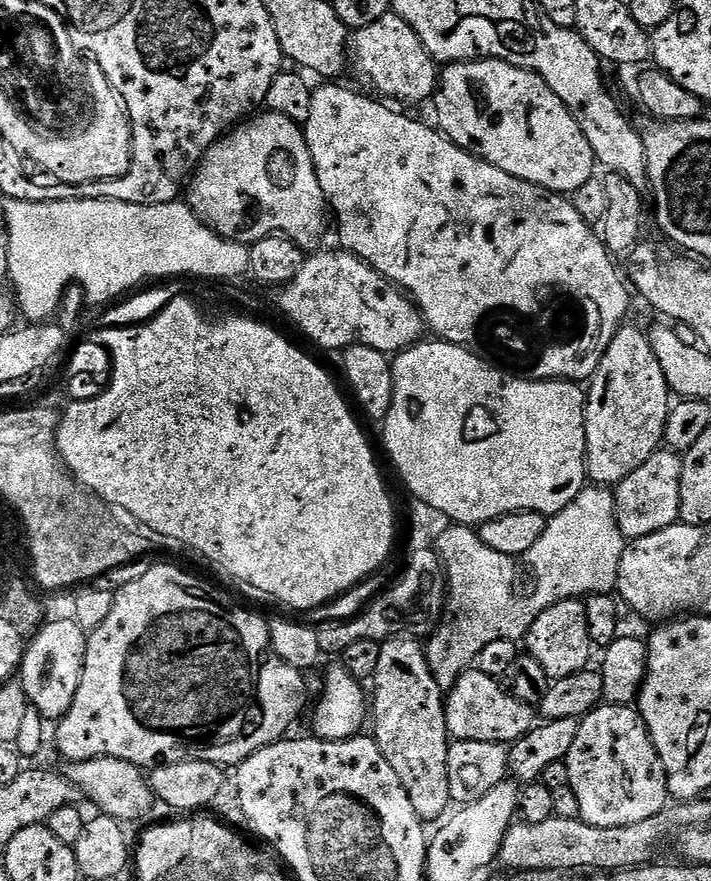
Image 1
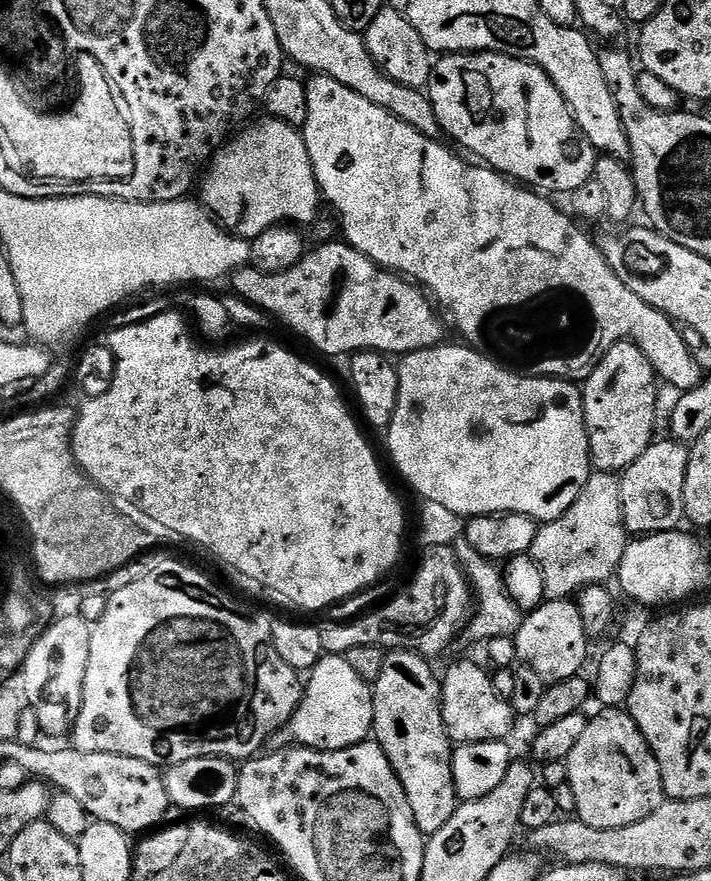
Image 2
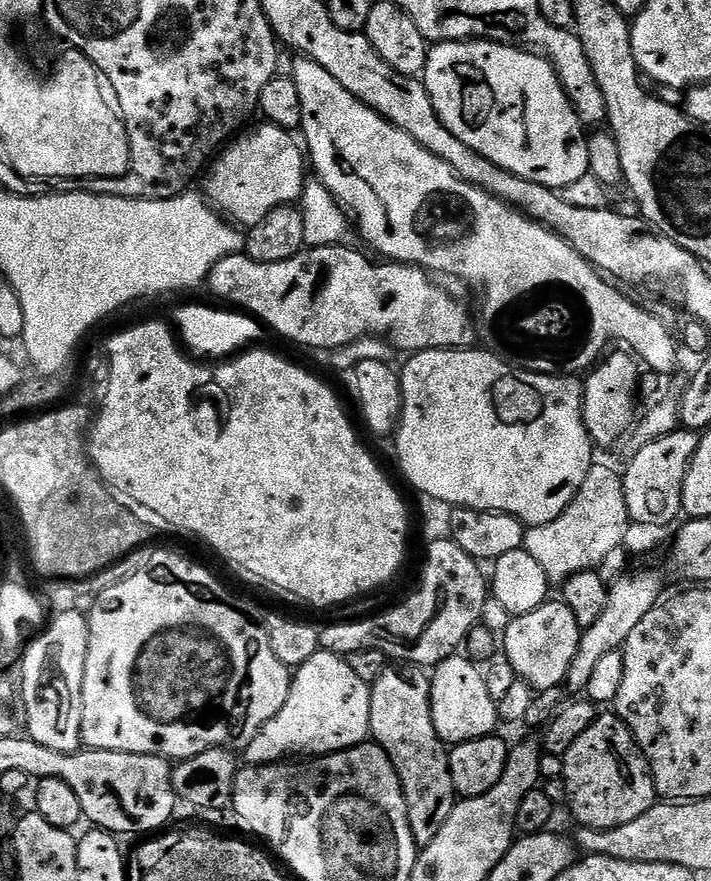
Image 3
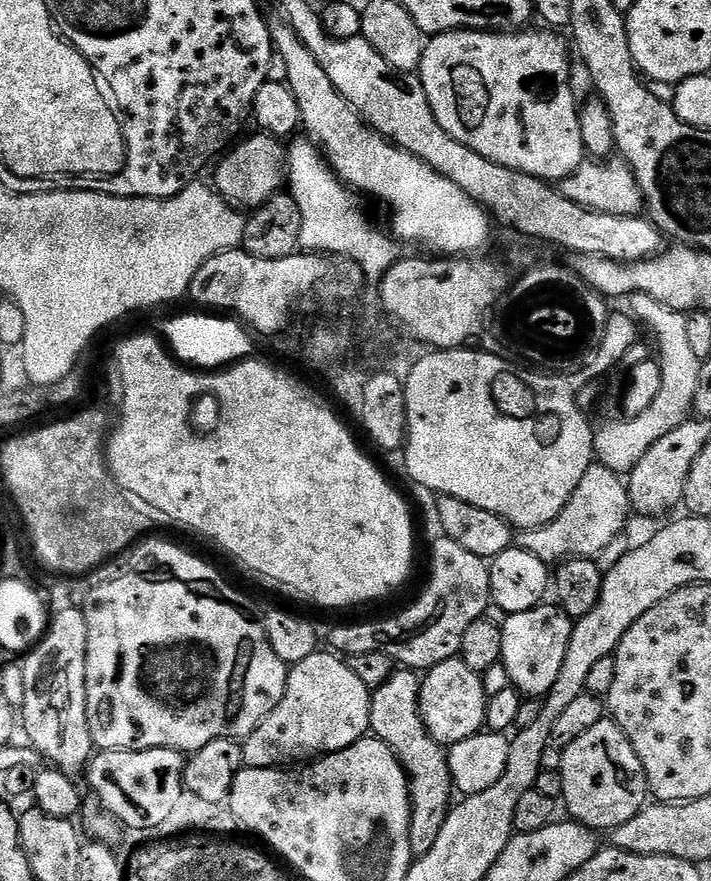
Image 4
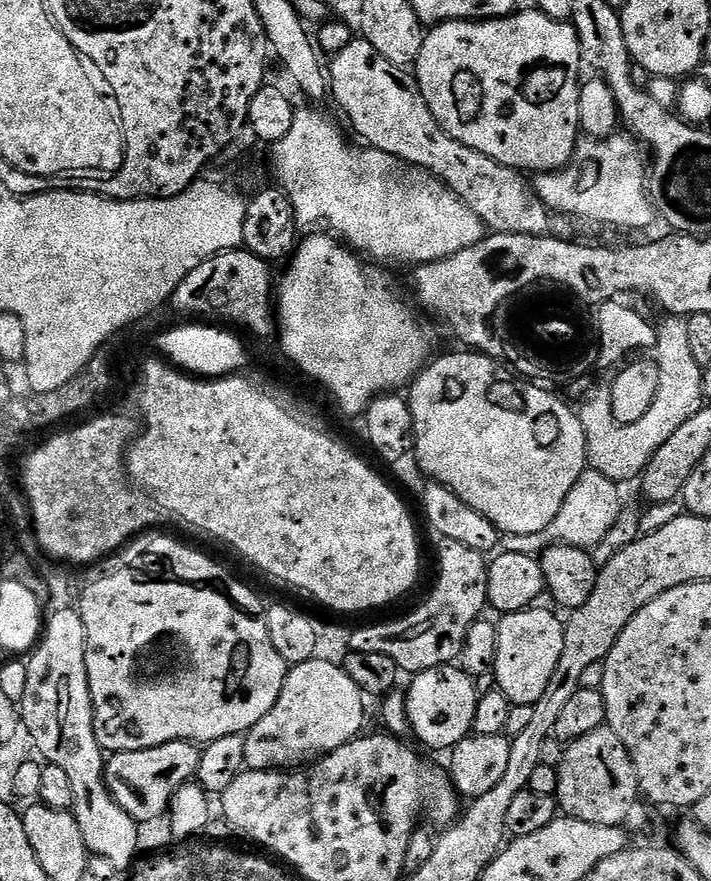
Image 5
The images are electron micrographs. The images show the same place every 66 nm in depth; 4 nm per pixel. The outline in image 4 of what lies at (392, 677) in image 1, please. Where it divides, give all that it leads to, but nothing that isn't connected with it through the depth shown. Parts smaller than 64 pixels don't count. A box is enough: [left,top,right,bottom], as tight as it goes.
[368,670,454,857]

